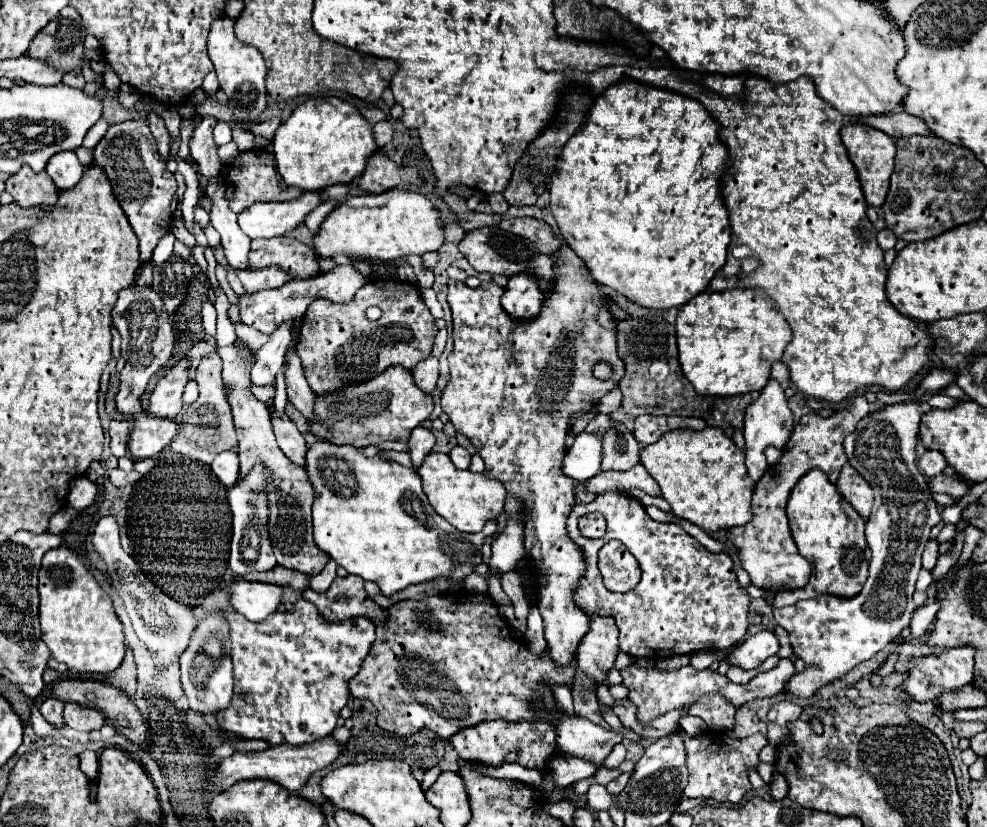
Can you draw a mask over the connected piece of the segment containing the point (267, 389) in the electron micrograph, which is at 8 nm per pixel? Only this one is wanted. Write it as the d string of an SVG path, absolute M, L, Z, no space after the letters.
M251 384L251 394L255 398L259 398L261 402L263 400L273 400L275 398L275 388L273 386L255 386L255 384Z

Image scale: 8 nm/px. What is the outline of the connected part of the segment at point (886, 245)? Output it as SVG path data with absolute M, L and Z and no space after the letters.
M885 228L885 230L881 230L881 232L877 234L877 242L879 242L879 246L881 246L883 250L891 250L891 248L895 246L897 238L895 238L895 234L893 234L889 228Z

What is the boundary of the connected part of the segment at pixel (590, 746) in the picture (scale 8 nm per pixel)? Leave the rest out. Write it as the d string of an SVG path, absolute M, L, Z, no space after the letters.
M567 712L561 720L551 720L551 724L557 728L557 746L563 752L593 762L595 766L601 766L611 748L623 742L623 734L595 726L587 718L569 716Z

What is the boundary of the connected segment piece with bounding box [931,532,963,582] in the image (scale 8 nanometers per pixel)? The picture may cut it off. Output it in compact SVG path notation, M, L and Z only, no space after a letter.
M963 532L957 534L957 542L955 542L955 546L951 548L951 552L949 552L949 554L941 554L938 558L936 566L931 571L934 582L939 581L954 567L959 558L959 554L961 554L961 546L963 546Z

